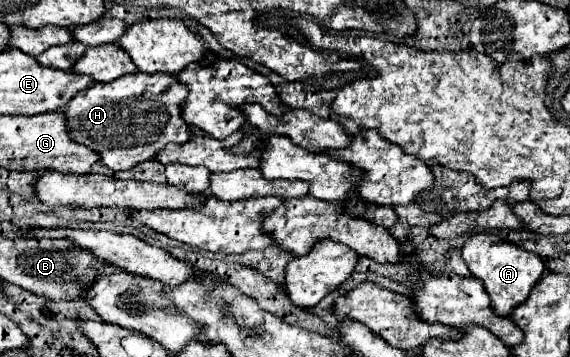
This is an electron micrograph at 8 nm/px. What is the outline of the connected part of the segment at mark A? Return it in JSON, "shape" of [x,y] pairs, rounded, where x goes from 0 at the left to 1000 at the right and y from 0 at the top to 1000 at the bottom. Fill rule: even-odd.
{"shape":[[[839,653],[821,664],[811,686],[811,720],[828,770],[849,793],[853,821],[863,838],[863,860],[877,888],[891,888],[909,854],[916,854],[926,838],[930,815],[947,787],[958,754],[954,737],[947,737],[947,720],[860,653]]]}

